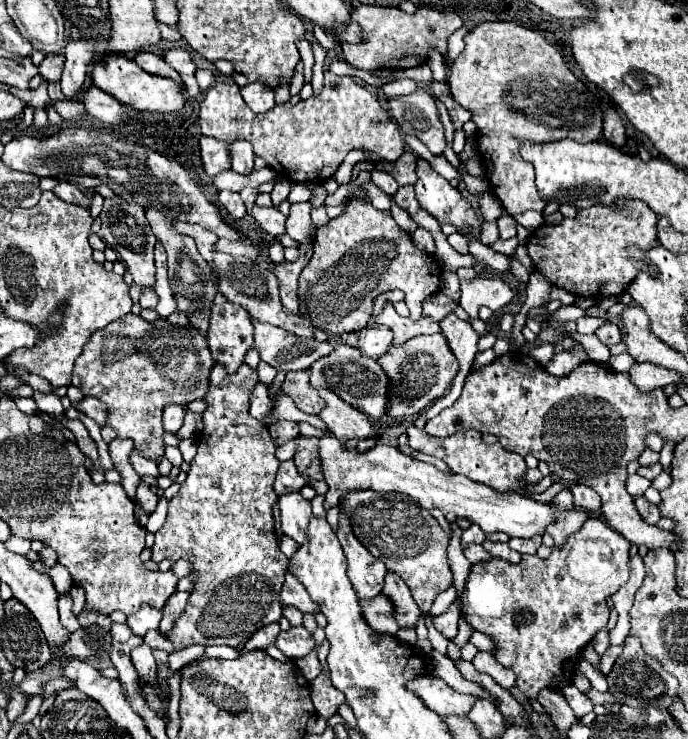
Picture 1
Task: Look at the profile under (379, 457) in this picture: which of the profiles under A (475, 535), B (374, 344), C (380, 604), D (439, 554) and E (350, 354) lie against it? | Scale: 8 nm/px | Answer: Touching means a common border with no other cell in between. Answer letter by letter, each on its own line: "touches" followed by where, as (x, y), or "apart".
A: touches (479, 527)
B: apart
C: apart
D: touches (387, 492)
E: apart

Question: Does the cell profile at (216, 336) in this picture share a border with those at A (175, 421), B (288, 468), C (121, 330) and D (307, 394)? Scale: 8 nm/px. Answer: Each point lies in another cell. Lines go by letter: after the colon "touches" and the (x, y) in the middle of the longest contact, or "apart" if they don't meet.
A: apart
B: apart
C: touches (209, 349)
D: apart

